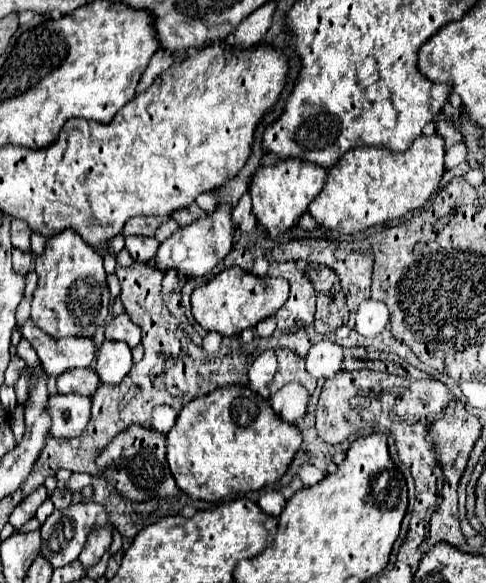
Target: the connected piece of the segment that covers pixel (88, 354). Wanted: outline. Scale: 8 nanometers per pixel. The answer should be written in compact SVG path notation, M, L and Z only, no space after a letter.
M33 323L21 325L21 335L33 345L41 365L49 377L59 377L61 373L75 369L75 367L89 367L95 357L95 343L93 339L51 339L49 335L35 327Z

